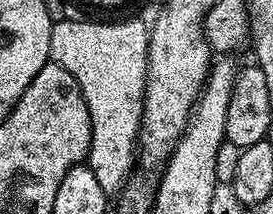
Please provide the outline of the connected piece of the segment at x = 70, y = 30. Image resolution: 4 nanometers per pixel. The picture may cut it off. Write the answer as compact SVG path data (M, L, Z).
M129 18L126 22L77 22L78 20L57 20L53 23L53 31L51 32L51 48L49 56L52 61L57 62L63 68L67 68L67 72L71 72L71 76L75 76L75 80L79 80L79 88L83 92L83 100L87 100L87 112L91 116L91 148L87 165L95 172L95 177L99 180L99 184L103 187L106 196L120 195L126 183L130 181L135 168L135 155L138 153L138 138L140 136L141 117L144 114L144 96L145 82L148 80L148 42L150 27L143 24L137 18Z

